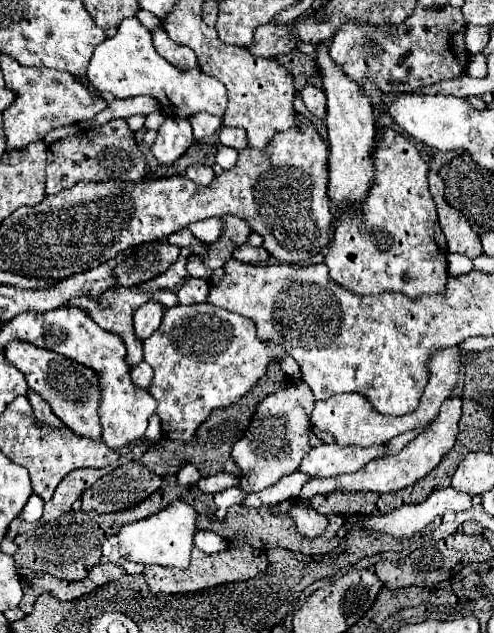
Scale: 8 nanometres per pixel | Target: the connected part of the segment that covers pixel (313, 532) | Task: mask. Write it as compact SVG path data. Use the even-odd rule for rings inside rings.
M289 498L279 504L273 504L271 512L291 516L297 526L297 532L309 540L319 538L329 526L329 516L319 514L313 506L305 506L299 498Z

